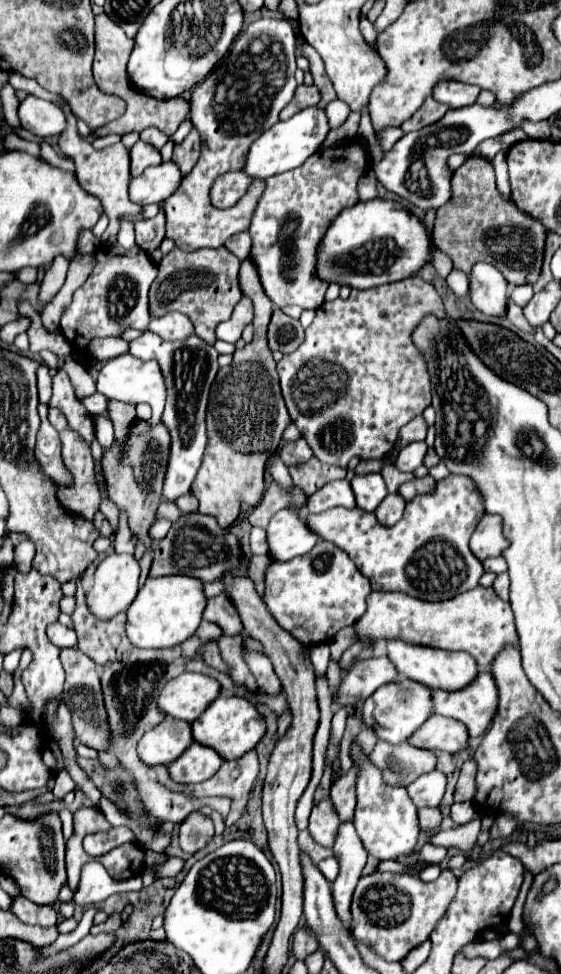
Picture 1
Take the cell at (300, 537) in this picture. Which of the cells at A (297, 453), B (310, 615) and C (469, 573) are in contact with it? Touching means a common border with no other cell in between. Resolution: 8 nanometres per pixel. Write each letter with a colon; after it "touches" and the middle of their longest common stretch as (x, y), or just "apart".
A: apart
B: touches (297, 555)
C: touches (310, 529)

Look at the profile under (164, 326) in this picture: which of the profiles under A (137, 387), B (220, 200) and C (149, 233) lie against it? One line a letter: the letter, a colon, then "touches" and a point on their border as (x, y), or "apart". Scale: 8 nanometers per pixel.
A: apart
B: apart
C: apart

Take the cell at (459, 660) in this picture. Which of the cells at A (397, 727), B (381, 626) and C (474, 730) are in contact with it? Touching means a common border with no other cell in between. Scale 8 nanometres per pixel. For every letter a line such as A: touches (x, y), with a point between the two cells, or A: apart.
A: touches (417, 681)
B: touches (438, 648)
C: touches (457, 689)

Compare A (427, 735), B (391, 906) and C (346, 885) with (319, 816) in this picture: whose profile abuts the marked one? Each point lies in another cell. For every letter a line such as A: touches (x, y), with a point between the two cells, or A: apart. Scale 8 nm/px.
A: apart
B: apart
C: touches (336, 834)

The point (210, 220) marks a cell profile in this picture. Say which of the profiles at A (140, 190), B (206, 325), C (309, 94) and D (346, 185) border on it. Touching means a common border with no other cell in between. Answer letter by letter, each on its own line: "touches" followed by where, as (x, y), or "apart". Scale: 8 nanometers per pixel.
A: touches (174, 190)
B: touches (197, 249)
C: touches (288, 103)
D: touches (257, 203)

